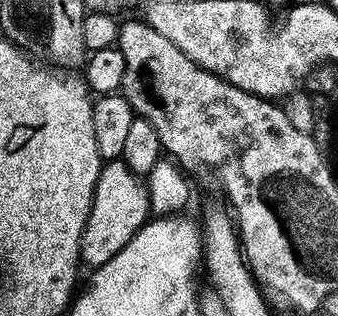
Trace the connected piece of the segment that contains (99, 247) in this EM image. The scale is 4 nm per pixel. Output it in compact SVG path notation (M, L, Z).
M121 158L106 161L99 170L89 218L85 222L81 238L79 254L82 263L91 264L92 269L97 269L105 262L109 262L113 254L120 252L143 229L151 215L151 199L144 177L129 170L129 166Z

